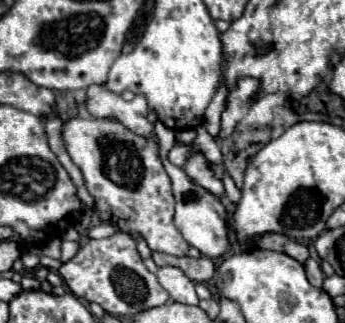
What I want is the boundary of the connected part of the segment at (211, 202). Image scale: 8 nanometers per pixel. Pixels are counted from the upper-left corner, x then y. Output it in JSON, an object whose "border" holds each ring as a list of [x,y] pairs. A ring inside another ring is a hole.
{"border":[[[161,150],[161,162],[163,162],[165,172],[169,174],[169,178],[173,182],[173,196],[177,202],[175,204],[175,226],[179,228],[183,238],[191,246],[195,246],[203,256],[219,258],[221,254],[225,254],[229,250],[227,212],[217,196],[213,196],[211,192],[207,192],[205,188],[201,188],[193,180],[189,180],[189,176],[185,176],[185,172],[181,168],[177,168],[169,162],[167,154],[169,154],[169,150]]]}

